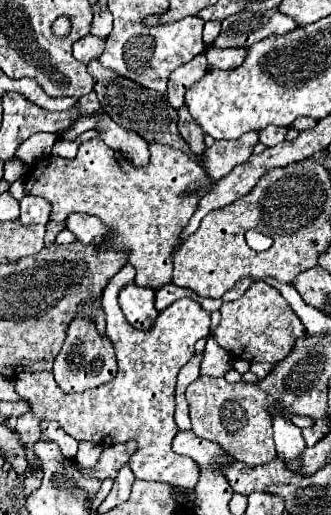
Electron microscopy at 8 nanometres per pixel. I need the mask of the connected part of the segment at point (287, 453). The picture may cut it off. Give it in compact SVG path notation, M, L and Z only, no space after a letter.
M271 411L271 419L273 419L273 439L275 439L277 453L285 461L285 465L289 469L297 471L297 467L299 467L297 457L305 449L305 441L303 441L301 429L295 427L289 419L281 417L275 411Z

